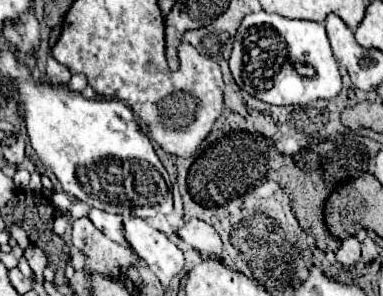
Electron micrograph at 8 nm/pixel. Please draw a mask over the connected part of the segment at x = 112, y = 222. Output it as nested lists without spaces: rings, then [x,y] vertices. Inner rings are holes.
[[[90,209],[90,213],[88,213],[88,219],[106,235],[106,237],[110,237],[112,241],[116,241],[116,243],[120,243],[120,245],[126,245],[126,247],[130,247],[128,245],[128,241],[122,237],[122,215],[112,215],[112,213],[106,213],[106,211],[102,211],[102,209]]]

